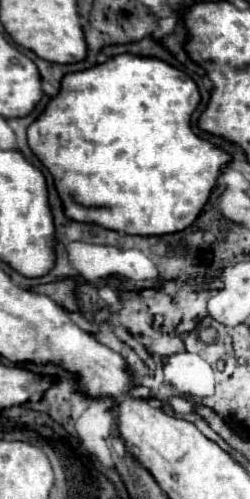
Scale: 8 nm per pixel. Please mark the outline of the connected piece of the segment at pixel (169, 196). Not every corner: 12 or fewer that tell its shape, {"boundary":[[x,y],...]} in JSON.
{"boundary":[[119,54],[27,130],[65,214],[161,236],[229,152],[195,80]]}

